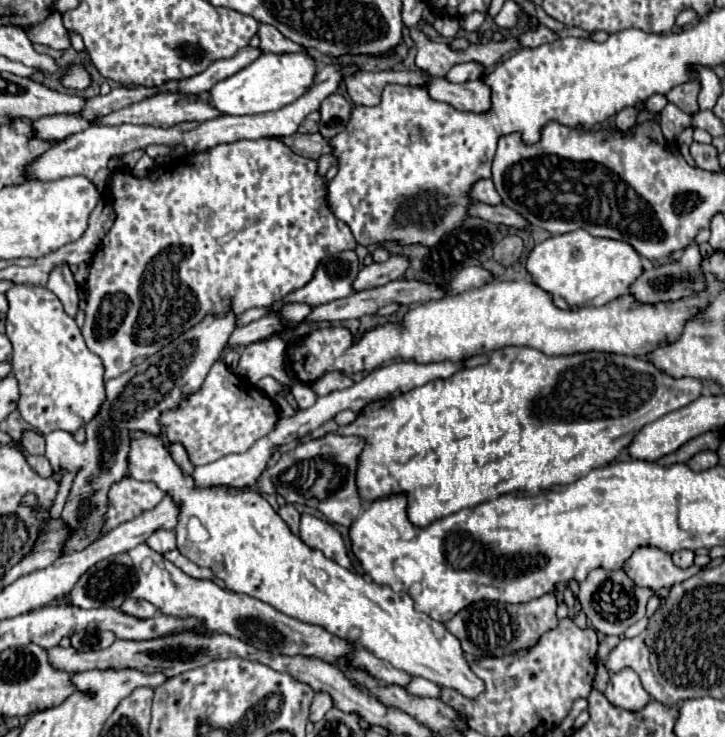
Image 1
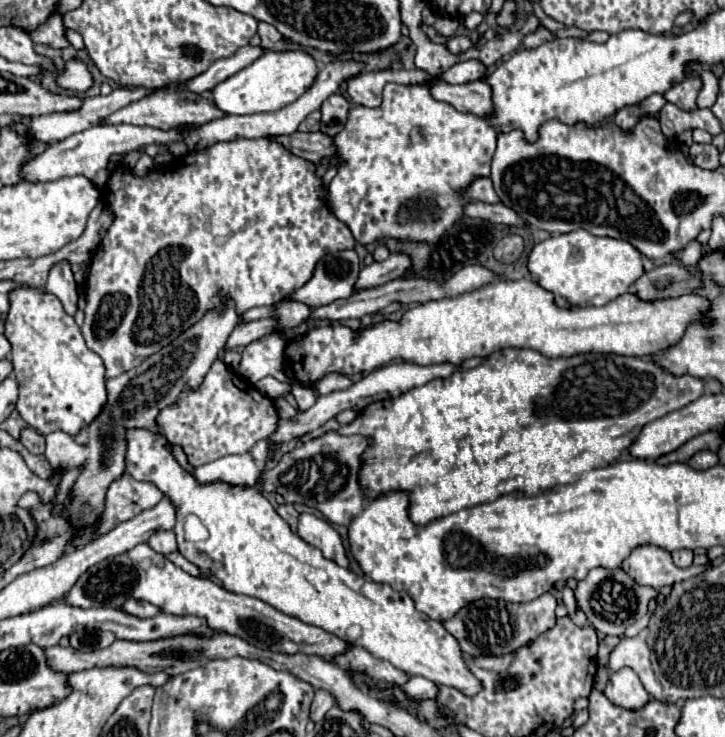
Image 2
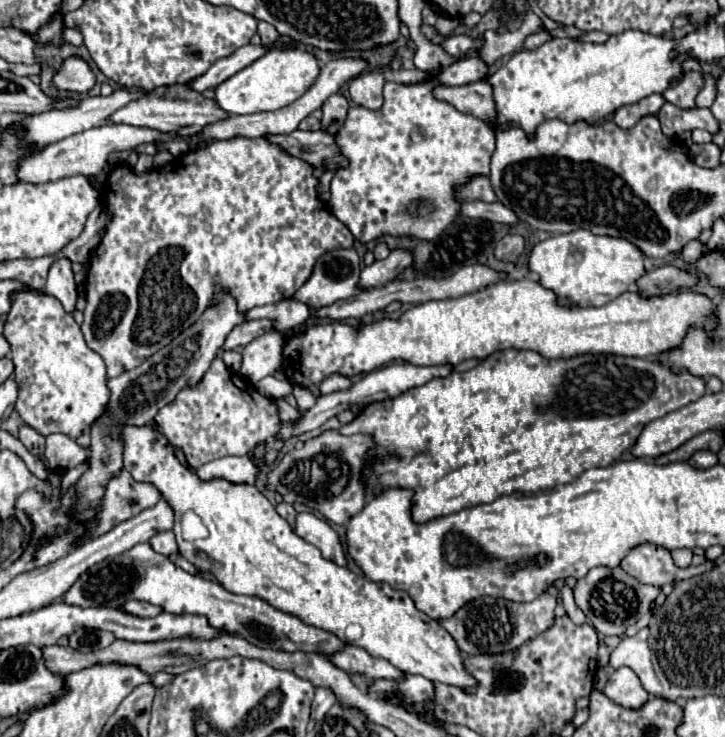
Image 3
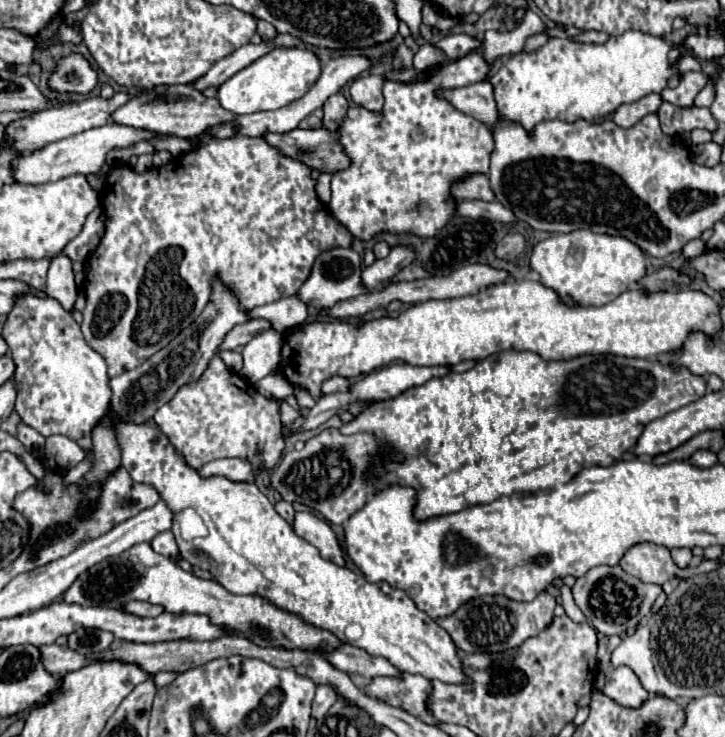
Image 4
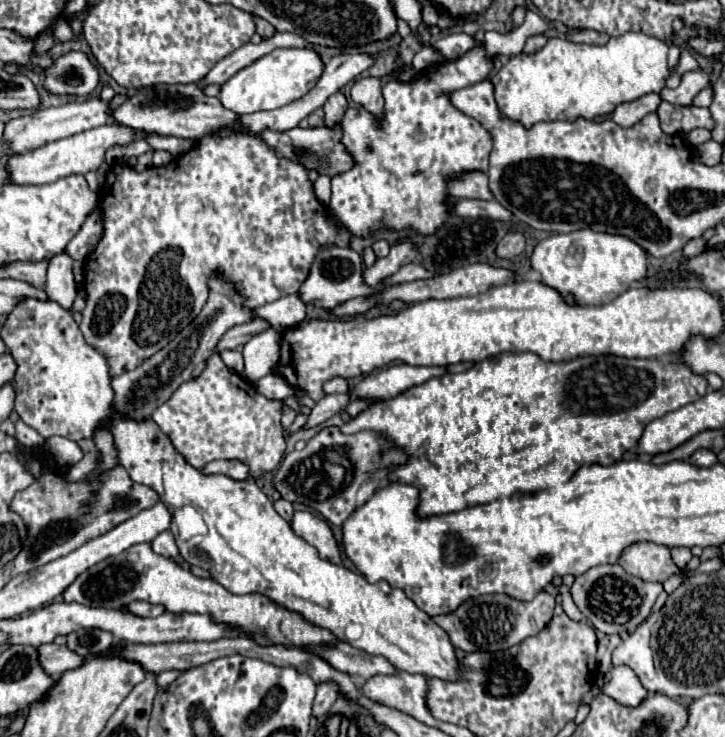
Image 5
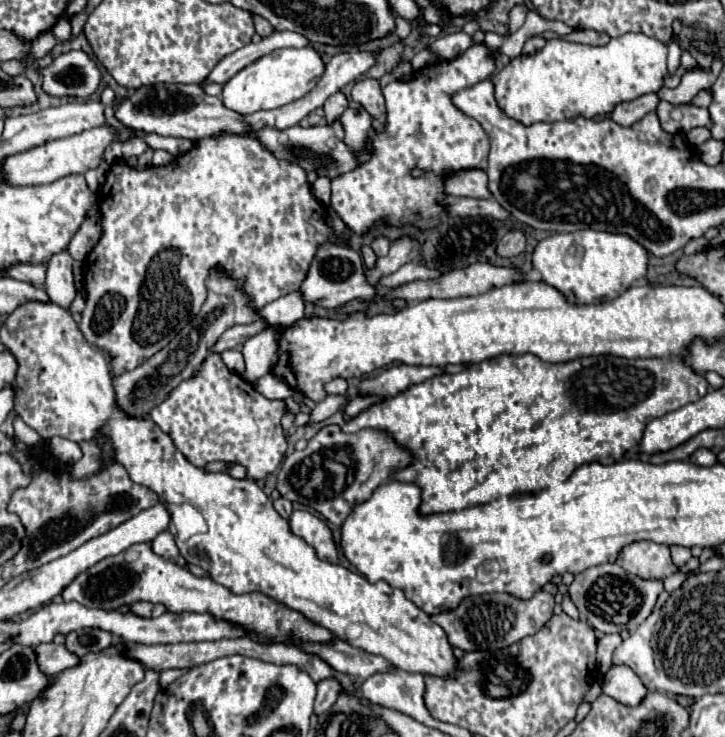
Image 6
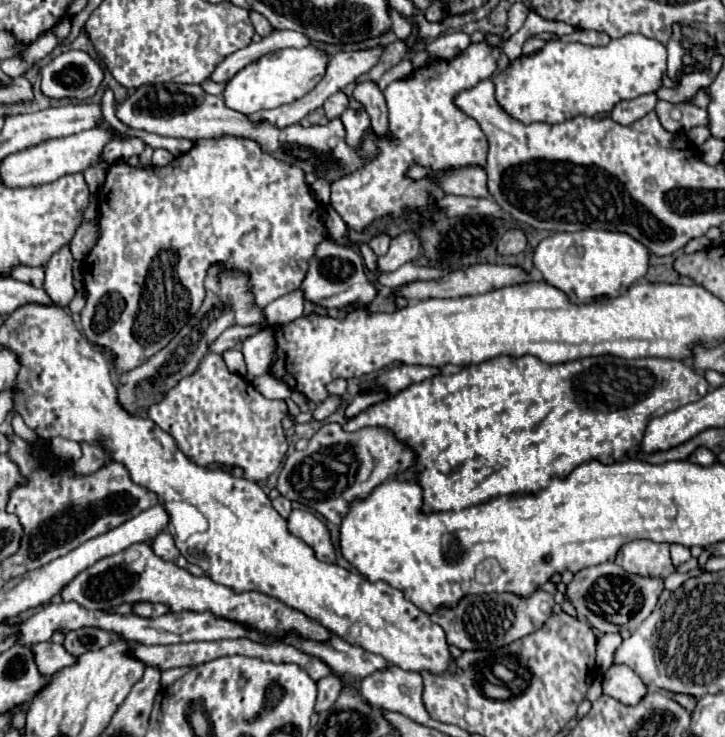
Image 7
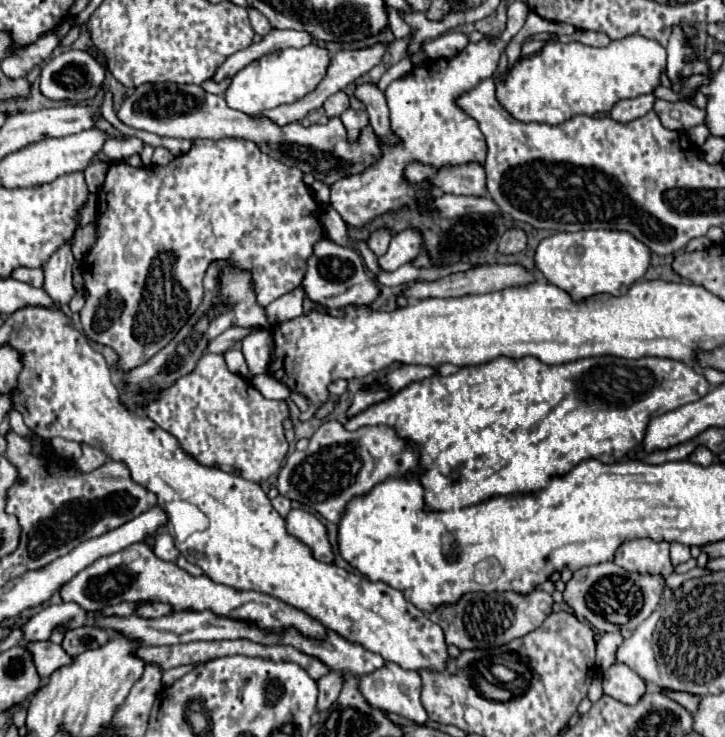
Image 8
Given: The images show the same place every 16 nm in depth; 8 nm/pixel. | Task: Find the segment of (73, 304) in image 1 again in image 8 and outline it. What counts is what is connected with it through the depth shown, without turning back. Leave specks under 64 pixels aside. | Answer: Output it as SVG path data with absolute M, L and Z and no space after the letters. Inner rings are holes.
M64 244L44 264L44 290L58 306L70 304L70 300L74 296L72 264L74 264L74 258L70 252L70 244Z

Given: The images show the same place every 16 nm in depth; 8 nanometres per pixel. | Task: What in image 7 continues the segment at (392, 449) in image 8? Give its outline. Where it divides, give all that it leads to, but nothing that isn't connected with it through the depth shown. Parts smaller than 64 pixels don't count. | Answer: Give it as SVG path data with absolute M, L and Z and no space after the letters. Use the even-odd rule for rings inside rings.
M324 424L302 452L290 452L278 472L276 490L308 508L320 512L328 522L340 524L350 512L354 500L364 500L370 492L388 482L394 474L414 464L414 452L402 446L392 432L384 428L362 428L358 432L344 432L338 424Z

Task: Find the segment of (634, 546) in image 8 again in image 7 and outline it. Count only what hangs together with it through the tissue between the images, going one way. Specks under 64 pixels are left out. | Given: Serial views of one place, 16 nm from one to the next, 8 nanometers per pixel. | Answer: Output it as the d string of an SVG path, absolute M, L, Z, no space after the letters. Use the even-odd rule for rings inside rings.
M634 540L632 544L626 544L618 552L616 564L620 564L626 572L644 578L668 578L676 572L676 566L670 562L668 546L652 540Z

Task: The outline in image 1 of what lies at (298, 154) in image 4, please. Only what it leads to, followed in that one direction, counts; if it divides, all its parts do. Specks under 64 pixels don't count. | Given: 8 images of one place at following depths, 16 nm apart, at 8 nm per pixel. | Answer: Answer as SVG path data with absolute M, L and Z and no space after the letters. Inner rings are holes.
M318 132L316 134L294 134L294 136L288 136L288 138L280 138L280 140L284 140L296 154L300 154L304 158L318 160L322 154L332 152L328 148L328 140L322 138Z

